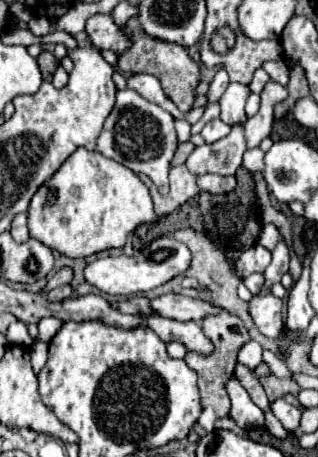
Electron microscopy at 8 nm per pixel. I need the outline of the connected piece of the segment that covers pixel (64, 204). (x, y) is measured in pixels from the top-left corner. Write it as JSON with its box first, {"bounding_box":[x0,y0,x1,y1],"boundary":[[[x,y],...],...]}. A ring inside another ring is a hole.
{"bounding_box":[28,147,156,259],"boundary":[[[78,147],[54,173],[54,177],[36,191],[28,209],[30,237],[72,259],[88,257],[114,247],[122,249],[130,231],[134,231],[142,223],[152,223],[152,221],[156,221],[156,213],[152,209],[148,187],[140,181],[140,177],[132,173],[128,167],[104,157],[102,153],[88,151],[84,147]]]}

